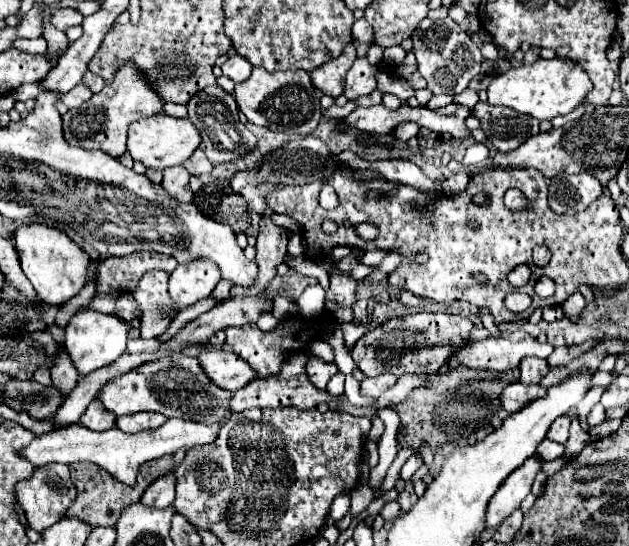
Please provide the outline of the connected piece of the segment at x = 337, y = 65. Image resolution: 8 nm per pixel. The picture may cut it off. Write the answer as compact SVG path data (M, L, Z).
M349 43L337 59L333 59L333 61L329 61L329 63L325 63L309 73L313 85L329 97L339 97L343 93L343 87L345 87L345 73L353 65L355 57L357 57L355 45Z

